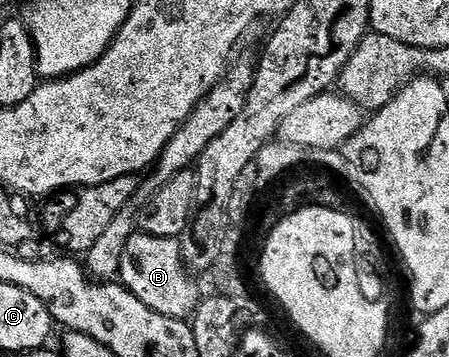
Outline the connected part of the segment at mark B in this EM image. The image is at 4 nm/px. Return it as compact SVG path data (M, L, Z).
M135 232L131 240L127 240L127 248L123 248L120 285L125 286L139 300L143 300L147 308L163 316L189 320L198 313L200 306L197 305L201 302L201 294L192 277L194 275L183 260L181 243L176 238L160 238Z

